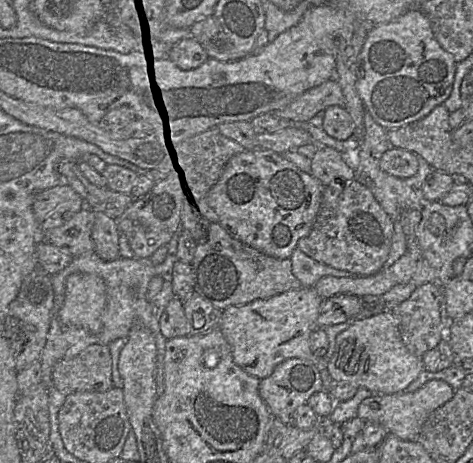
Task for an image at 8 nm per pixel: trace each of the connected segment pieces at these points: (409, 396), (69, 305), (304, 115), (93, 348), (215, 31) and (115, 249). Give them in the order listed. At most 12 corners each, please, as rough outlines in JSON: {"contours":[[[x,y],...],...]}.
{"contours":[[[431,380],[414,392],[373,394],[357,417],[417,441],[455,390]],[[67,277],[56,317],[63,326],[99,334],[103,280]],[[331,78],[288,106],[267,113],[306,122],[330,106],[345,106]],[[92,344],[55,363],[52,386],[68,396],[106,392],[107,345]],[[214,15],[196,22],[189,35],[210,58],[241,58],[240,51]],[[94,212],[94,253],[102,260],[119,258],[116,221]]]}

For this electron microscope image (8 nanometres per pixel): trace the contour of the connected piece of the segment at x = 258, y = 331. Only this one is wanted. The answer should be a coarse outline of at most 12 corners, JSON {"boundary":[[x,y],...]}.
{"boundary":[[390,268],[325,276],[229,306],[219,328],[233,361],[260,380],[290,358],[320,370],[310,336],[323,302],[381,297]]}

